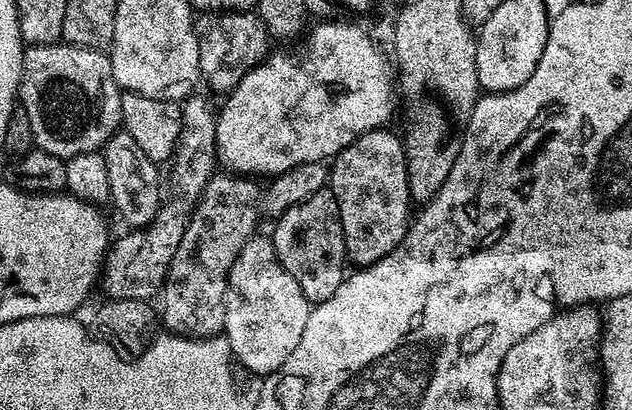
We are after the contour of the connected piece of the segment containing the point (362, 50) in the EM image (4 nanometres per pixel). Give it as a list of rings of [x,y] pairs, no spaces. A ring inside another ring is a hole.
[[[318,21],[309,28],[308,34],[305,36],[306,48],[302,51],[302,60],[297,63],[290,55],[274,55],[267,54],[261,63],[256,64],[247,71],[246,76],[235,85],[233,91],[225,96],[226,104],[223,105],[222,111],[217,112],[216,118],[216,141],[214,142],[214,150],[216,159],[219,164],[222,163],[227,172],[241,175],[243,177],[259,177],[258,175],[266,175],[265,177],[273,177],[282,175],[288,169],[292,169],[296,165],[304,165],[305,163],[322,163],[323,161],[333,160],[335,155],[339,155],[345,147],[352,145],[352,141],[356,141],[364,133],[376,131],[387,126],[386,123],[394,115],[394,91],[396,95],[396,71],[392,66],[389,58],[381,59],[378,51],[374,48],[374,43],[370,40],[370,35],[364,28],[358,24],[358,21],[350,21],[354,23],[342,23],[346,21]],[[330,87],[346,87],[343,91],[338,91],[334,95],[334,91]]]

